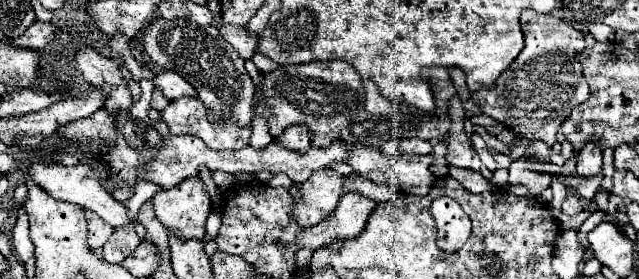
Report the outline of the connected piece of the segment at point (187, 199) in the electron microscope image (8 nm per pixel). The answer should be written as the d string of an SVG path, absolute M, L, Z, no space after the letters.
M188 177L182 183L174 185L172 189L156 193L152 197L152 205L154 205L156 219L160 219L162 225L166 227L166 231L176 235L180 241L190 241L190 239L200 241L204 237L206 219L210 215L210 197L208 197L200 177Z

